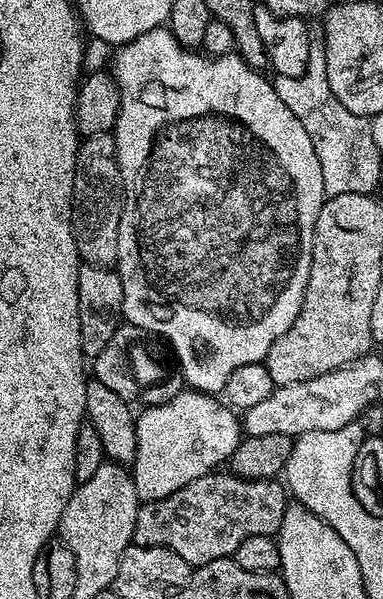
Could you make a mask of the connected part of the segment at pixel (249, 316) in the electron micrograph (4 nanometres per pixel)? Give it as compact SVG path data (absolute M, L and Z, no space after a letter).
M167 27L155 28L138 38L134 38L129 44L119 45L112 57L110 71L115 76L116 85L120 91L120 113L116 119L114 135L116 137L116 157L118 158L118 166L124 183L124 213L118 226L118 258L114 267L122 278L124 320L134 325L141 333L153 332L156 336L165 336L168 339L169 346L176 351L176 360L178 362L176 364L180 372L183 373L185 385L189 389L211 394L223 393L226 380L230 378L230 374L234 374L234 370L238 370L238 366L250 366L251 364L263 362L268 357L270 346L274 346L274 342L278 342L278 338L282 338L282 334L286 334L286 330L290 330L290 326L294 326L294 318L298 318L298 310L302 310L304 291L308 285L310 262L312 261L314 222L318 222L318 214L322 210L326 199L324 187L322 186L322 166L318 162L318 154L314 154L314 142L310 142L310 134L306 134L302 122L298 122L298 118L294 118L294 110L290 110L286 106L286 102L282 102L282 98L278 98L275 83L271 79L267 80L261 71L249 67L239 54L205 54L200 50L185 50L176 41L174 34L168 31Z

